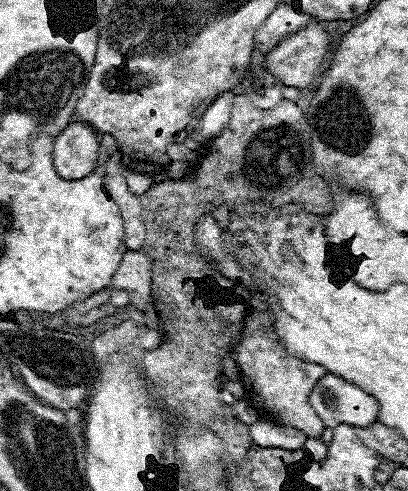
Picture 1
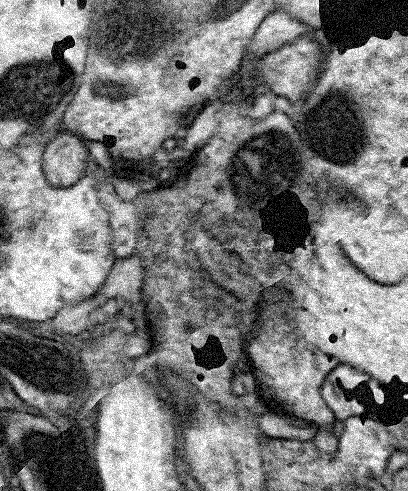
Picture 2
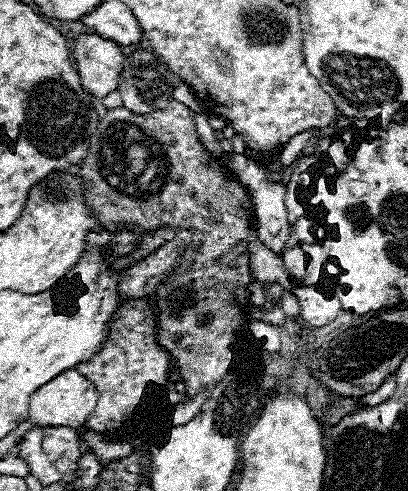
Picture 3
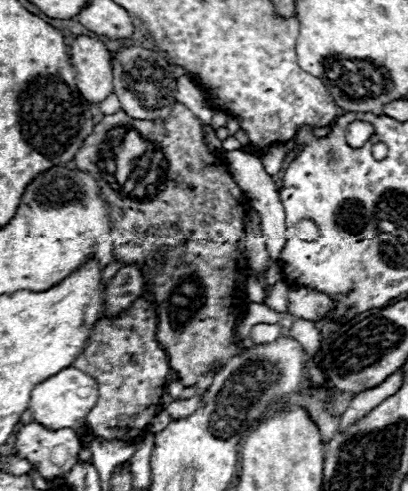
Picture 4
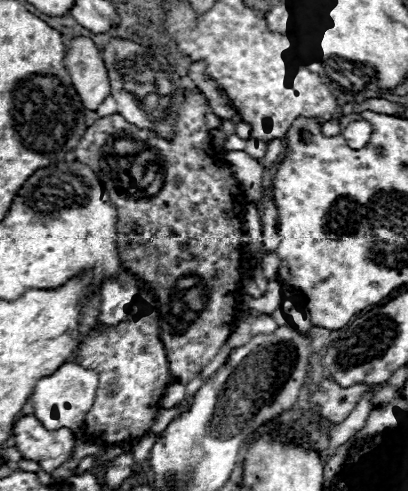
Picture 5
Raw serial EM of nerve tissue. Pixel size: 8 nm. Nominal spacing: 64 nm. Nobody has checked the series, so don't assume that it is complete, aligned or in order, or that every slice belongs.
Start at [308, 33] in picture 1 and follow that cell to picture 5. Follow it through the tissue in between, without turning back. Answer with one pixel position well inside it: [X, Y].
[84, 63]

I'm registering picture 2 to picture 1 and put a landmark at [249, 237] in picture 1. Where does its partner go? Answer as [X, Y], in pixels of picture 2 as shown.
[238, 245]

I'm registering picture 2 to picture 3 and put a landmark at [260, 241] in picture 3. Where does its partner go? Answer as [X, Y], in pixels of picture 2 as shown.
[136, 249]

